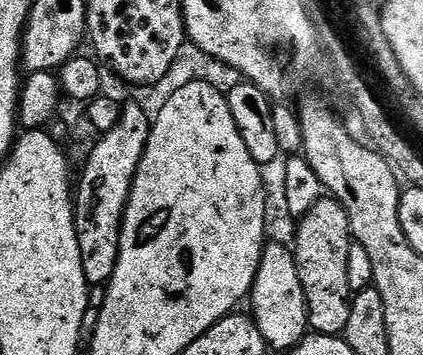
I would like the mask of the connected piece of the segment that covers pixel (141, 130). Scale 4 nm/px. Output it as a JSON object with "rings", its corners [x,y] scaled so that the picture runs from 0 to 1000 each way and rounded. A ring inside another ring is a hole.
{"rings":[[[314,290],[291,299],[279,341],[260,369],[251,369],[236,400],[208,431],[208,456],[199,465],[199,513],[187,513],[184,541],[175,555],[180,583],[180,659],[184,662],[184,707],[194,707],[194,763],[203,772],[210,806],[246,808],[270,775],[270,752],[284,715],[284,665],[293,637],[293,597],[307,561],[307,538],[317,515],[317,493],[326,482],[326,459],[345,425],[345,403],[359,377],[359,344],[350,341],[343,315]],[[208,555],[217,555],[217,603],[208,611]]]}

